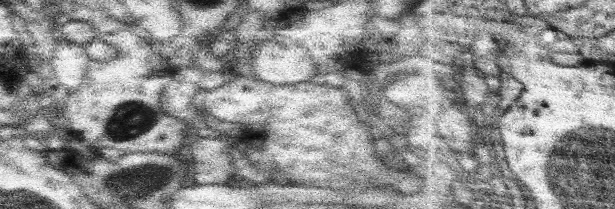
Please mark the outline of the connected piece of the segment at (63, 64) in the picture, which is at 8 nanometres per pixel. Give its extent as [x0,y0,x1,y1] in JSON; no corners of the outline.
[50,38,89,92]

